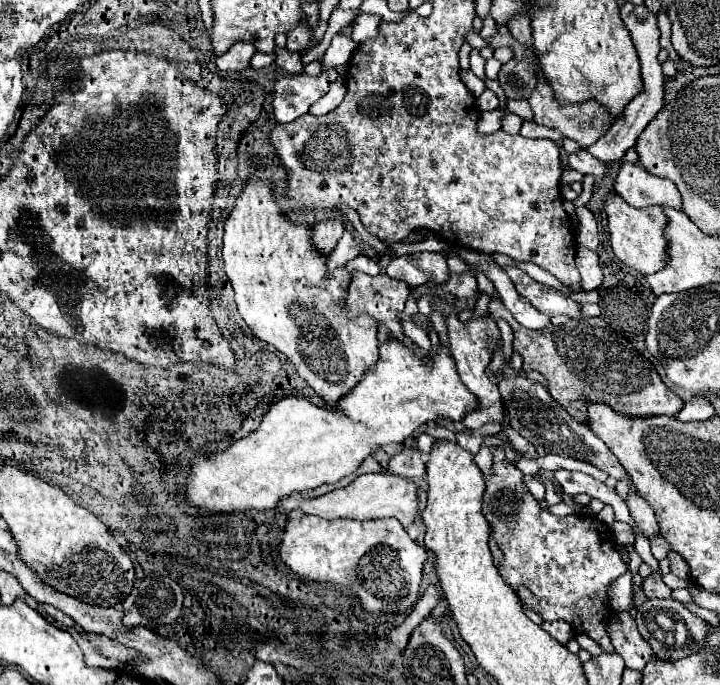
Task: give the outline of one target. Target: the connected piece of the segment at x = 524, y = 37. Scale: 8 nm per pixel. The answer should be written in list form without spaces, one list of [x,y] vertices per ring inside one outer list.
[[[521,12],[517,18],[509,20],[509,30],[511,30],[511,36],[515,40],[519,40],[523,46],[527,46],[529,50],[533,50],[533,44],[531,44],[531,20],[529,20],[529,14]]]

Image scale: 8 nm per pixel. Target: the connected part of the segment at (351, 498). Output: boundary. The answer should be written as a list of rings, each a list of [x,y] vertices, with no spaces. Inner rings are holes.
[[[361,474],[345,488],[333,490],[319,498],[303,500],[299,510],[303,514],[315,514],[325,520],[335,520],[335,518],[377,520],[377,518],[393,516],[407,528],[417,518],[417,486],[393,474]]]

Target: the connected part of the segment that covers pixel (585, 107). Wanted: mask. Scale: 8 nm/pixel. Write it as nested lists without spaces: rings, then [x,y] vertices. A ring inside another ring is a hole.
[[[537,70],[537,80],[539,80],[539,84],[537,84],[537,88],[533,90],[533,94],[531,94],[531,98],[529,98],[529,104],[531,104],[533,112],[535,112],[535,122],[537,122],[537,124],[543,124],[543,126],[549,126],[549,128],[559,130],[563,136],[577,140],[583,148],[595,144],[595,142],[611,128],[613,120],[611,120],[611,116],[603,110],[603,106],[597,106],[595,102],[565,104],[565,106],[563,106],[563,104],[559,104],[559,102],[555,100],[555,96],[551,94],[551,86],[549,86],[547,78],[545,78],[539,70]]]

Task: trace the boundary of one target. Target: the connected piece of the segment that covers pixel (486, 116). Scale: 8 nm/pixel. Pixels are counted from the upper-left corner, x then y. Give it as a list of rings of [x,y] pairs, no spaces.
[[[499,109],[491,110],[491,112],[483,112],[477,124],[477,130],[481,134],[493,134],[501,128],[501,112]]]

